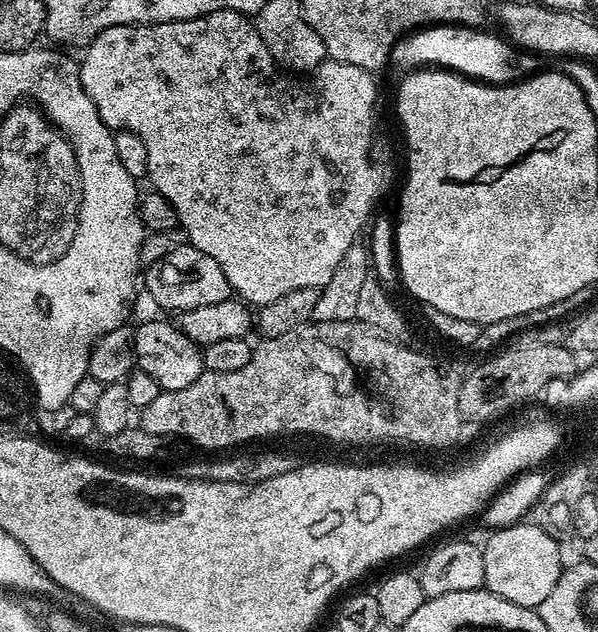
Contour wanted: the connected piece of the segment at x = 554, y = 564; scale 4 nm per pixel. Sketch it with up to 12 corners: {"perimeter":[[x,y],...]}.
{"perimeter":[[526,521],[484,543],[485,586],[537,608],[564,570],[557,538]]}

